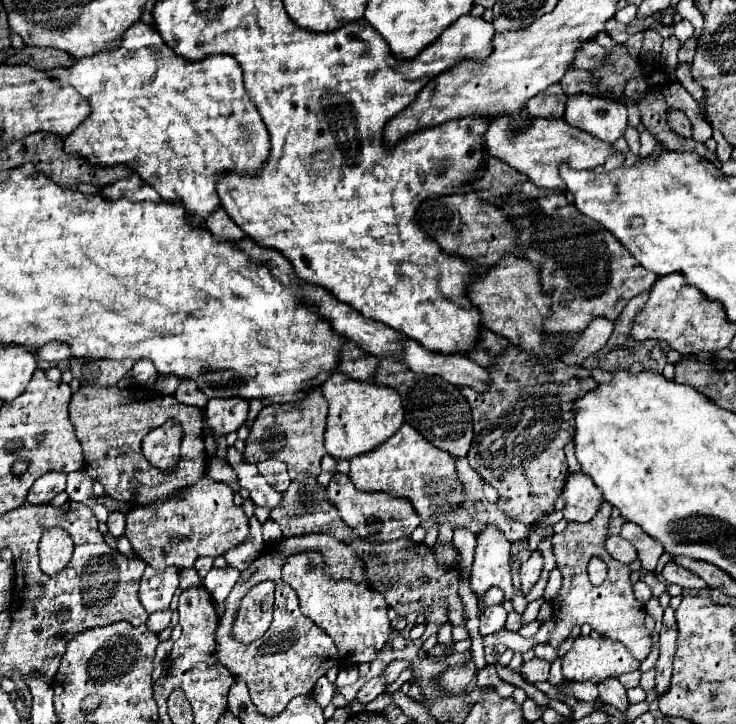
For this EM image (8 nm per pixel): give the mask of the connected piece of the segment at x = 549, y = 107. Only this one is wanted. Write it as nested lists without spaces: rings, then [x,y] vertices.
[[[550,85],[546,91],[538,93],[528,101],[528,111],[532,117],[562,117],[566,109],[568,95],[562,91],[562,85]]]

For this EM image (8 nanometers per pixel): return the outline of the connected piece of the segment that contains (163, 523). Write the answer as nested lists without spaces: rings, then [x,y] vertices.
[[[202,477],[198,483],[148,505],[134,505],[126,517],[126,537],[136,555],[154,569],[182,569],[192,567],[198,557],[224,555],[248,537],[248,517],[242,507],[234,505],[232,497],[234,491],[228,485]]]

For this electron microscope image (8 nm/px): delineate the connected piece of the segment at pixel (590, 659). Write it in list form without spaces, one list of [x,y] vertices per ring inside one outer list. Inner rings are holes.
[[[578,637],[574,639],[572,651],[562,657],[562,675],[568,682],[591,681],[600,683],[610,677],[620,677],[622,673],[630,673],[640,669],[640,663],[626,651],[626,647],[612,639],[592,639],[592,637]]]

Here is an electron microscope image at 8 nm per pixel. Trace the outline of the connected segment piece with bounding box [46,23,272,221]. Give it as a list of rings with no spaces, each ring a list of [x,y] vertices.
[[[136,23],[124,33],[118,49],[78,59],[70,69],[58,67],[46,73],[60,83],[72,85],[92,107],[90,117],[72,135],[64,137],[64,151],[68,155],[80,155],[92,167],[124,165],[152,185],[164,201],[184,203],[186,211],[202,221],[220,207],[220,197],[216,191],[218,175],[260,173],[264,161],[268,161],[272,147],[268,129],[244,89],[242,67],[228,55],[214,55],[206,57],[204,61],[190,63],[176,55],[154,27]]]

